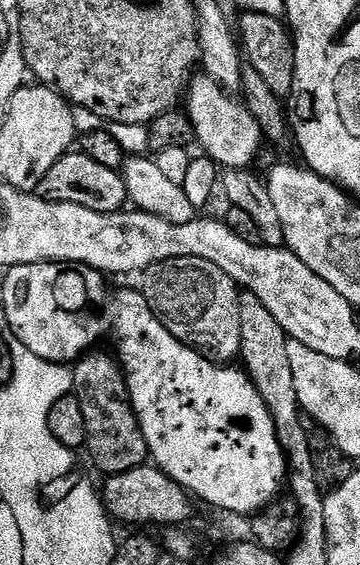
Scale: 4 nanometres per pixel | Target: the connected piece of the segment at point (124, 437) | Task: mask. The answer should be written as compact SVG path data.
M92 349L74 364L74 396L81 405L87 434L86 454L91 454L95 467L104 476L125 473L137 469L149 459L145 433L139 424L137 413L131 404L127 388L127 376L114 354L106 355L103 349Z

